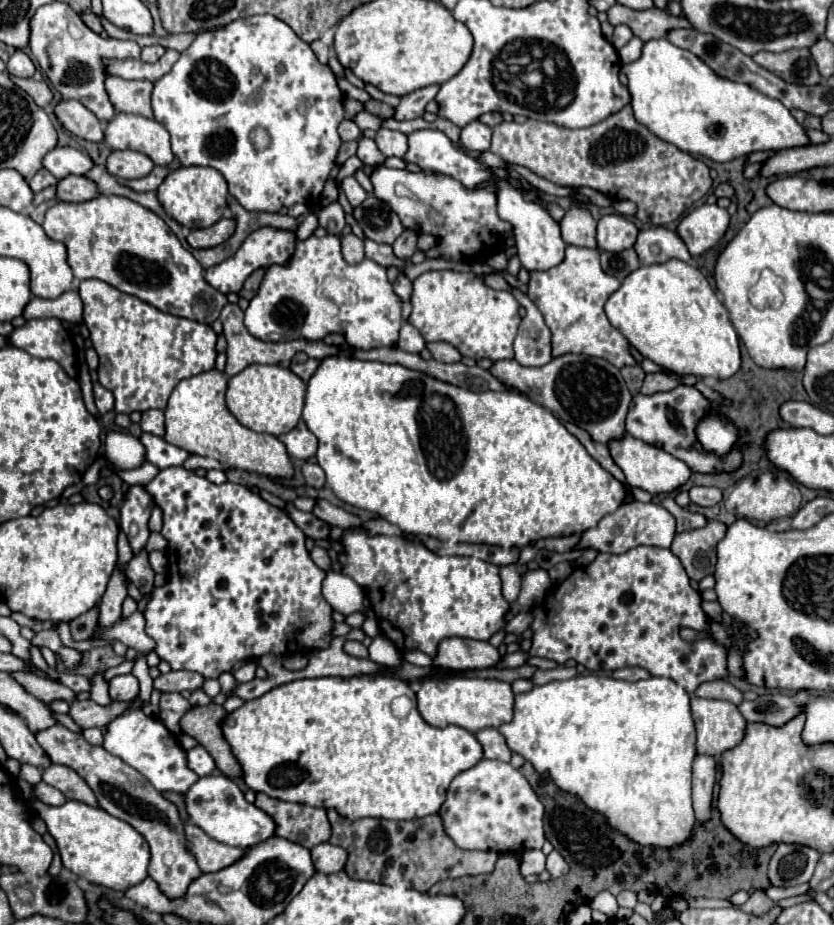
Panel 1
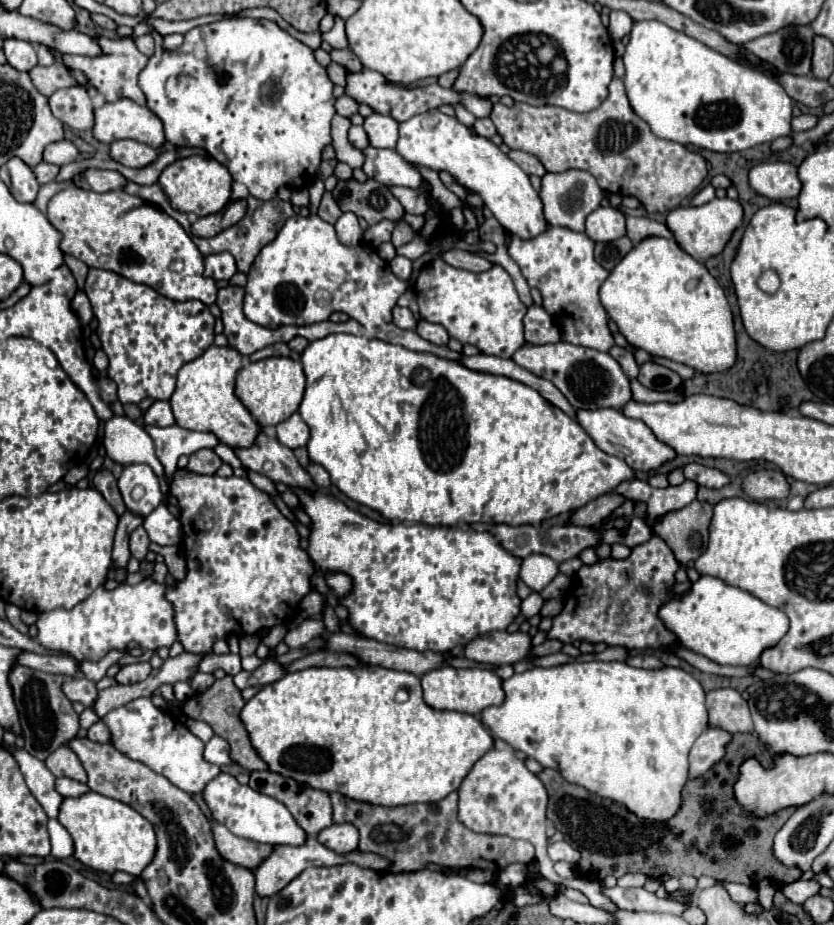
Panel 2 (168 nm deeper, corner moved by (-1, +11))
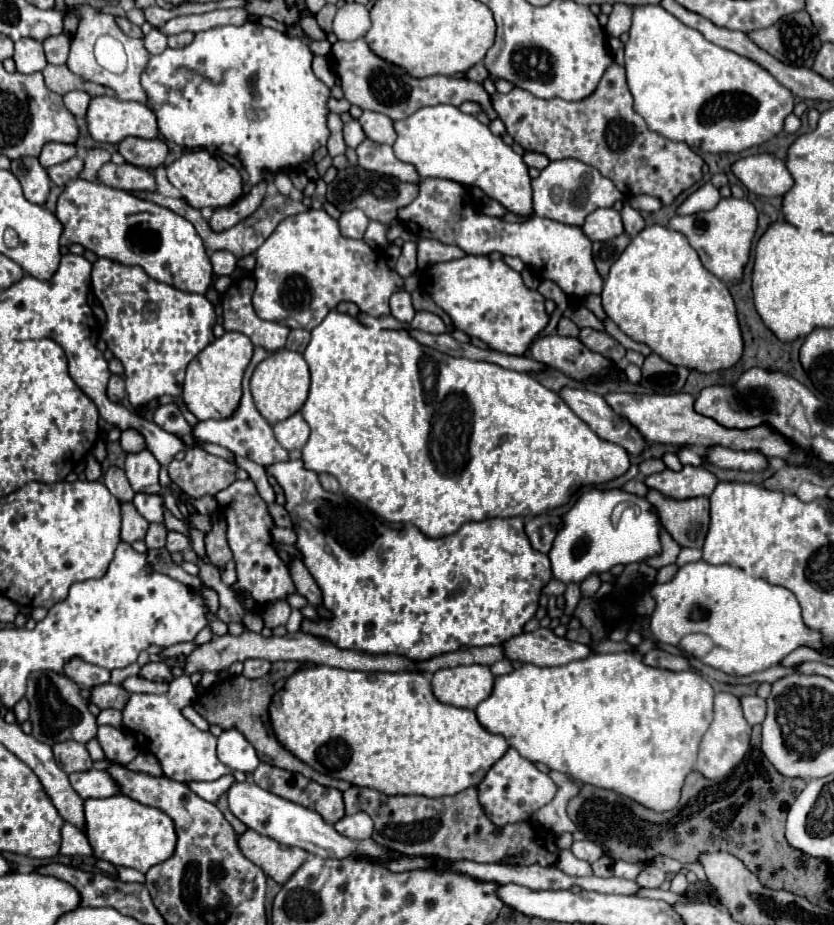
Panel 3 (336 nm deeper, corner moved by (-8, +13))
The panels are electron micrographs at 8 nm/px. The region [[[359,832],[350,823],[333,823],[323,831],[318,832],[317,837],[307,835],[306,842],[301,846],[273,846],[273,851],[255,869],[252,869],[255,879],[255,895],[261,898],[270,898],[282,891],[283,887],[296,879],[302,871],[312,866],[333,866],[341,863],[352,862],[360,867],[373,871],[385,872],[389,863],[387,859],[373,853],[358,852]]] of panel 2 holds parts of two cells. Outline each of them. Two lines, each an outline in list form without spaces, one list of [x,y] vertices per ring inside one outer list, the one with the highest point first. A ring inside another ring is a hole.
[[[333,823],[330,827],[326,827],[323,831],[318,832],[317,841],[334,851],[334,853],[347,855],[347,853],[357,851],[359,832],[350,823]]]
[[[307,835],[306,842],[301,846],[273,846],[273,851],[264,859],[255,869],[252,869],[255,879],[255,895],[261,898],[270,898],[282,891],[283,887],[290,884],[293,879],[296,879],[302,871],[312,866],[333,866],[341,865],[341,863],[352,862],[360,867],[368,868],[373,871],[385,872],[389,863],[387,859],[373,853],[362,853],[352,851],[347,855],[339,855],[334,851],[325,847],[317,841],[317,837]]]

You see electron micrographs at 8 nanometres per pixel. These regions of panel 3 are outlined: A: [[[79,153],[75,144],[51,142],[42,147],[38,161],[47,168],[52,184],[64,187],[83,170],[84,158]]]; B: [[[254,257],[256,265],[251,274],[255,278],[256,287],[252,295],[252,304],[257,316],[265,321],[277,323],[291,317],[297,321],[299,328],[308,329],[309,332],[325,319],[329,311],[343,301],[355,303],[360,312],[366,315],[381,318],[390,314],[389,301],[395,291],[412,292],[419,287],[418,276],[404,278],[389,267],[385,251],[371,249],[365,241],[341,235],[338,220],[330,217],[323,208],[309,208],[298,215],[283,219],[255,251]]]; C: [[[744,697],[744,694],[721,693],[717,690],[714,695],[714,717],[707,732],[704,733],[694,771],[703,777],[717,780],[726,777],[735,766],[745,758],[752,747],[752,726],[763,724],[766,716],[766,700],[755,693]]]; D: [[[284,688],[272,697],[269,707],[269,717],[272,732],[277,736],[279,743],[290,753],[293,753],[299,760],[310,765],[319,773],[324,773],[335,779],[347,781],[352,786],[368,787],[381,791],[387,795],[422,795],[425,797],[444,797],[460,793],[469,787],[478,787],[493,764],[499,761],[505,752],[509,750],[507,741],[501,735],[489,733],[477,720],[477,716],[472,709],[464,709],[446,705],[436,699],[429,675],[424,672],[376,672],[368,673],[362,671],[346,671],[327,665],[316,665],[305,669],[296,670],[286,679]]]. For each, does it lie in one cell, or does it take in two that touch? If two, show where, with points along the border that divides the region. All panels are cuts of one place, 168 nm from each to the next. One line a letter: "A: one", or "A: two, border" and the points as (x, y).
A: two, border (79, 154), (63, 162), (47, 168)
B: one
C: two, border (740, 695), (739, 702), (743, 716), (752, 725)
D: one

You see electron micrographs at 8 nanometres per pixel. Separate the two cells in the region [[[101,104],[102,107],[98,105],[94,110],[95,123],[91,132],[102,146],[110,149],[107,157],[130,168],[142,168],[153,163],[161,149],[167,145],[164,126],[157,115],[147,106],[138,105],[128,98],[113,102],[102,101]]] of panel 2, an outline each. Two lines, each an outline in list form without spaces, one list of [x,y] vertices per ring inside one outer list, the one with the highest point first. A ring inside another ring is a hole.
[[[121,98],[119,101],[113,102],[102,101],[101,104],[102,107],[98,105],[94,110],[95,123],[91,132],[93,132],[95,139],[101,142],[102,146],[108,146],[121,139],[132,139],[150,145],[150,147],[159,151],[166,147],[167,140],[164,136],[162,121],[147,106],[138,105],[128,98]]]
[[[132,139],[114,141],[107,146],[107,149],[110,149],[107,157],[130,168],[142,168],[150,165],[158,158],[160,152],[150,145]]]

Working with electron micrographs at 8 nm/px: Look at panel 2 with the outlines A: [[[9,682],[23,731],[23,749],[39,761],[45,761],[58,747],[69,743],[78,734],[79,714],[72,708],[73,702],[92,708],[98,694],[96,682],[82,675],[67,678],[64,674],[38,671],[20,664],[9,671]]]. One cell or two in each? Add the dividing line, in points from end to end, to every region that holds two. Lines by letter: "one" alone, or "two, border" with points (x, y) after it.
A: two, border (66, 677), (60, 685), (60, 689), (72, 702)

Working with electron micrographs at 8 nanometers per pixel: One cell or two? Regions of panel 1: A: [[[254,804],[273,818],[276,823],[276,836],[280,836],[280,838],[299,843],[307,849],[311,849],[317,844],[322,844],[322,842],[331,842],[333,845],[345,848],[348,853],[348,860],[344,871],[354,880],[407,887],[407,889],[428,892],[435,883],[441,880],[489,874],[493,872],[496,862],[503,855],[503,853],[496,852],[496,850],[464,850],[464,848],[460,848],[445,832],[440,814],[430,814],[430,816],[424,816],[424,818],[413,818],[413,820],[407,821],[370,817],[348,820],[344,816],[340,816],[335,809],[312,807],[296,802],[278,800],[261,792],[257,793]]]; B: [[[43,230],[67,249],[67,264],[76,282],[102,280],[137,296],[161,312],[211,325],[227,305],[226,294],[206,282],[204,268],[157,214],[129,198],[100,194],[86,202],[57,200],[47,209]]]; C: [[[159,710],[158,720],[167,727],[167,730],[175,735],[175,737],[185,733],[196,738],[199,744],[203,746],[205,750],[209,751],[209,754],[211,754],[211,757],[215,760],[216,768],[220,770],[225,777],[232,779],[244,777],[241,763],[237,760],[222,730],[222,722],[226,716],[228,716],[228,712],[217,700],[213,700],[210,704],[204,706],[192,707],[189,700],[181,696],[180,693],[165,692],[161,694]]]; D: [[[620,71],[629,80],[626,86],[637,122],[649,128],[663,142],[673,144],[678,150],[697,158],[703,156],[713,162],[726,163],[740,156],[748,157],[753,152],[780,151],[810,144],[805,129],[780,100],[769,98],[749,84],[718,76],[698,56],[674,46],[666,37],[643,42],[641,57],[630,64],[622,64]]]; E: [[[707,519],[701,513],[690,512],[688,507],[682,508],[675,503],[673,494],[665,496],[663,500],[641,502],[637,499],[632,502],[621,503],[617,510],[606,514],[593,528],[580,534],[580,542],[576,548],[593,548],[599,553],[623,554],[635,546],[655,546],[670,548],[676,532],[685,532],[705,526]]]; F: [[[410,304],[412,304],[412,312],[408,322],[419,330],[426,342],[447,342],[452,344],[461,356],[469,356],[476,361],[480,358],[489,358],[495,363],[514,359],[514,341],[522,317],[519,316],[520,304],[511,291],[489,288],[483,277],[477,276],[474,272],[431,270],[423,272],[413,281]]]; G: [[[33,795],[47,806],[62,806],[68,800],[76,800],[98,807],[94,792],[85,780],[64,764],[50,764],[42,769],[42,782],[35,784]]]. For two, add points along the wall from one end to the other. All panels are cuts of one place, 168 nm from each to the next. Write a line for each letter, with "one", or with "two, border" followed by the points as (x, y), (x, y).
A: two, border (326, 809), (325, 812), (331, 829), (328, 841)
B: one
C: two, border (192, 707), (179, 720), (182, 732)
D: one
E: two, border (658, 502), (674, 518), (676, 531)
F: one
G: two, border (42, 781), (56, 787), (68, 799)

